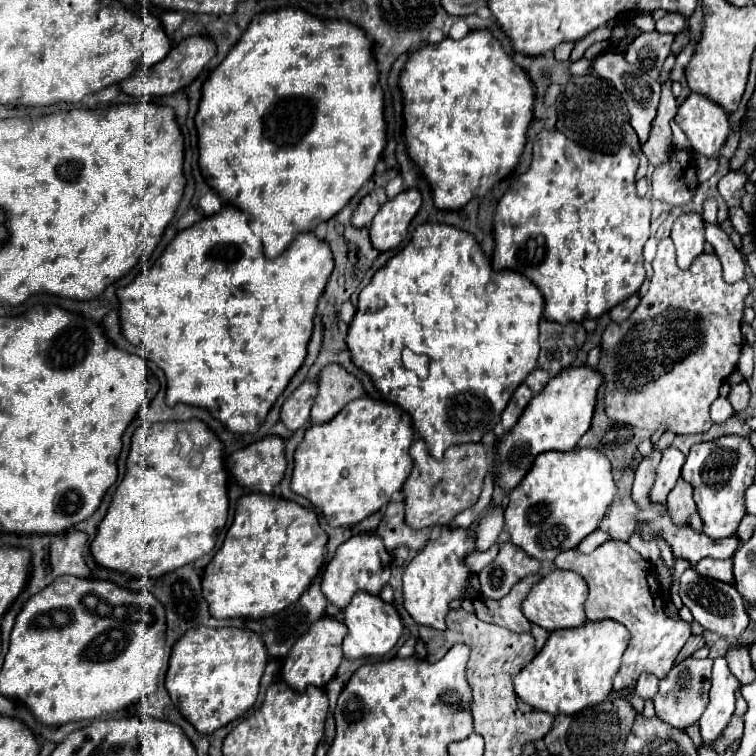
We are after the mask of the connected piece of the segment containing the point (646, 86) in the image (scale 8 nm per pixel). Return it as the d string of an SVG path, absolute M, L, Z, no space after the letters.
M605 53L601 57L597 57L593 61L593 71L603 77L603 79L609 79L617 91L623 95L625 99L625 105L629 109L629 115L631 115L631 127L635 129L635 133L639 135L639 141L645 143L649 141L649 131L651 131L651 125L653 125L653 119L657 117L657 105L659 105L659 97L661 97L661 85L657 81L653 81L649 75L641 73L641 69L629 65L625 61L623 55L615 55L615 53Z

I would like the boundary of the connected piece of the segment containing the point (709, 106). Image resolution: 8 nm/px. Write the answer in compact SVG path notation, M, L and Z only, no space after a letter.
M691 93L679 107L675 121L687 135L695 153L717 157L729 135L727 117L729 115L717 103Z

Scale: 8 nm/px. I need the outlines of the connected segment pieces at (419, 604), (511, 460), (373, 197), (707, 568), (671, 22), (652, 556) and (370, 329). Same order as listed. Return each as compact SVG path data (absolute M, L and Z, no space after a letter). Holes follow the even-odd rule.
M441 527L441 535L425 543L425 547L413 557L403 573L403 599L405 609L419 625L429 625L439 631L445 629L445 617L449 613L449 603L453 599L463 599L471 569L467 565L467 555L475 551L477 537L465 527Z
M589 365L569 367L561 371L557 377L553 377L553 381L549 381L545 389L529 401L515 429L501 435L497 445L499 471L495 475L495 481L509 491L525 477L525 473L531 469L533 457L537 457L539 453L571 451L591 427L591 419L597 403L597 391L601 383L603 383L603 375L597 369L591 369Z
M375 189L373 193L369 193L367 197L363 197L363 201L359 203L359 207L355 209L353 213L353 225L357 227L369 227L369 223L373 221L373 217L377 215L377 211L385 205L387 201L387 195L385 195L385 189Z
M701 559L699 563L693 565L693 569L703 575L703 577L711 577L711 579L719 579L719 581L729 581L733 583L733 563L731 559L725 561L717 561L717 559Z
M669 13L663 19L657 21L655 31L657 33L671 33L671 35L679 35L685 29L685 17L681 17L679 13Z
M633 533L627 543L629 543L637 553L641 553L647 561L657 561L659 555L661 555L657 543L655 543L653 539L643 539L639 533Z
M423 223L415 229L411 241L397 253L393 255L369 281L369 285L359 293L359 303L357 303L357 313L355 319L349 325L349 335L347 335L347 347L351 351L353 363L363 369L365 373L371 375L375 387L383 393L383 397L395 405L399 405L401 409L405 409L411 419L415 429L423 435L423 439L429 445L429 453L433 453L433 457L441 457L445 453L447 447L451 445L463 445L463 443L479 443L481 437L487 431L493 431L495 425L501 421L501 411L505 409L509 397L513 395L513 391L525 381L525 377L533 371L533 367L537 365L537 353L539 353L539 321L543 315L543 305L545 305L545 297L541 295L541 291L527 279L521 277L515 271L503 269L503 271L495 271L491 269L491 263L487 259L487 255L483 253L483 249L479 247L479 243L475 241L475 237L467 231L461 231L457 227L451 225L443 225L443 223ZM403 347L409 347L413 353L425 353L429 357L429 377L427 379L419 379L413 371L403 369L401 363L401 351Z

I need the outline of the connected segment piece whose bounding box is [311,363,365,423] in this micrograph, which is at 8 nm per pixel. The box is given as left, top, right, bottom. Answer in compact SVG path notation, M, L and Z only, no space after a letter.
M327 365L319 375L319 395L311 409L313 423L325 423L333 419L349 401L363 395L363 383L341 365Z

